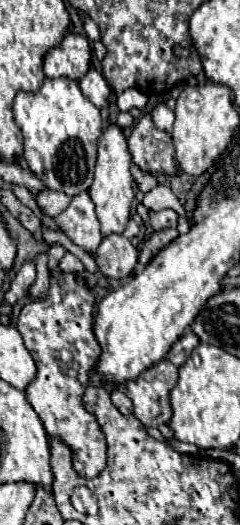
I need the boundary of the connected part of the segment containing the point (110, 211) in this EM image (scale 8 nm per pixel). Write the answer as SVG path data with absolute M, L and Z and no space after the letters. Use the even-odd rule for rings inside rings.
M107 126L101 140L99 140L99 156L95 164L95 180L89 188L89 196L97 208L97 218L101 222L101 234L123 234L129 218L131 218L131 202L135 198L135 180L129 172L131 166L131 154L127 148L127 142L123 138L123 132L119 126Z

